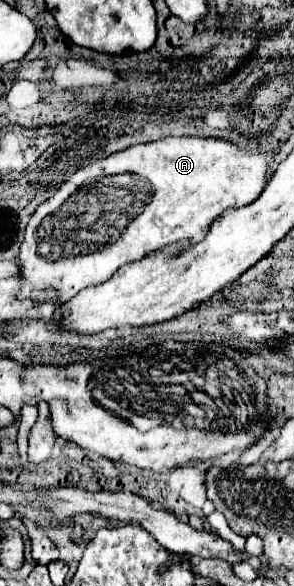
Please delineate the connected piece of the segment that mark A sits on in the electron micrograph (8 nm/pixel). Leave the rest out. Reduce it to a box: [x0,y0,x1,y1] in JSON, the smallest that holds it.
[16,138,278,308]

